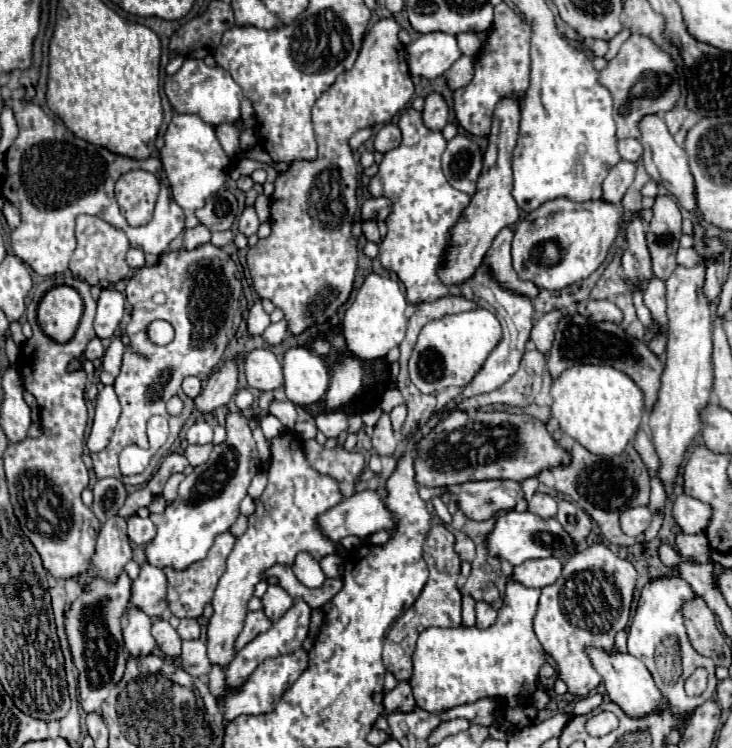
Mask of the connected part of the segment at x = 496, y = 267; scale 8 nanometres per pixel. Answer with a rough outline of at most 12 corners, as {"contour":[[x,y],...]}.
{"contour":[[512,229],[492,241],[484,263],[494,279],[522,295],[536,297],[538,287],[522,281],[512,267]]}

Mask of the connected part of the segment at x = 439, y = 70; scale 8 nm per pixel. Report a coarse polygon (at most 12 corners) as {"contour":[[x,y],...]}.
{"contour":[[442,31],[406,45],[410,73],[436,79],[460,55],[456,37]]}

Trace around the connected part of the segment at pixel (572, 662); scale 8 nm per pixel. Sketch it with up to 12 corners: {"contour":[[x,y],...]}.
{"contour":[[606,545],[542,589],[534,631],[568,693],[602,681],[586,645],[614,647],[636,569]]}

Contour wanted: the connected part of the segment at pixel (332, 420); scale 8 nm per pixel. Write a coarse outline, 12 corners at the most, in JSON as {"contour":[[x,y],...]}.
{"contour":[[326,411],[316,427],[336,439],[348,427],[344,411]]}

